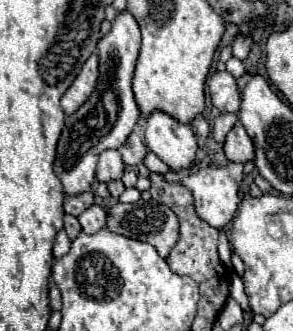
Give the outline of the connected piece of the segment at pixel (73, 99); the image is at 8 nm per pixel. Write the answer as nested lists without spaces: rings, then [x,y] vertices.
[[[91,55],[83,69],[79,71],[77,79],[73,81],[73,85],[65,91],[65,95],[61,97],[61,107],[67,115],[71,115],[73,111],[77,111],[85,101],[87,97],[91,95],[91,91],[95,89],[95,83],[97,83],[97,77],[99,77],[99,71],[97,71],[97,65],[99,65],[99,59],[97,55]]]

